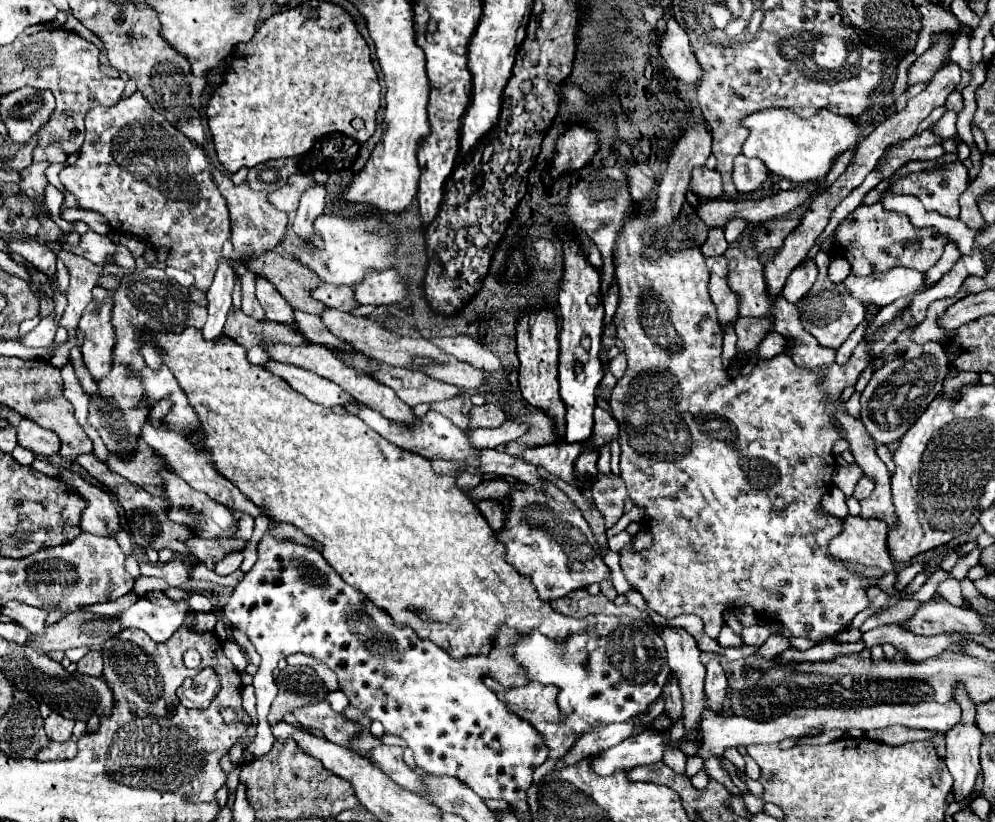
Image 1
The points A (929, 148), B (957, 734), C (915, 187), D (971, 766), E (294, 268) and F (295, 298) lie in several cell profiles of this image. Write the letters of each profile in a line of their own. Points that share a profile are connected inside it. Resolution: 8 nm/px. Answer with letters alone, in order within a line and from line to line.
A
B D
C
E F

